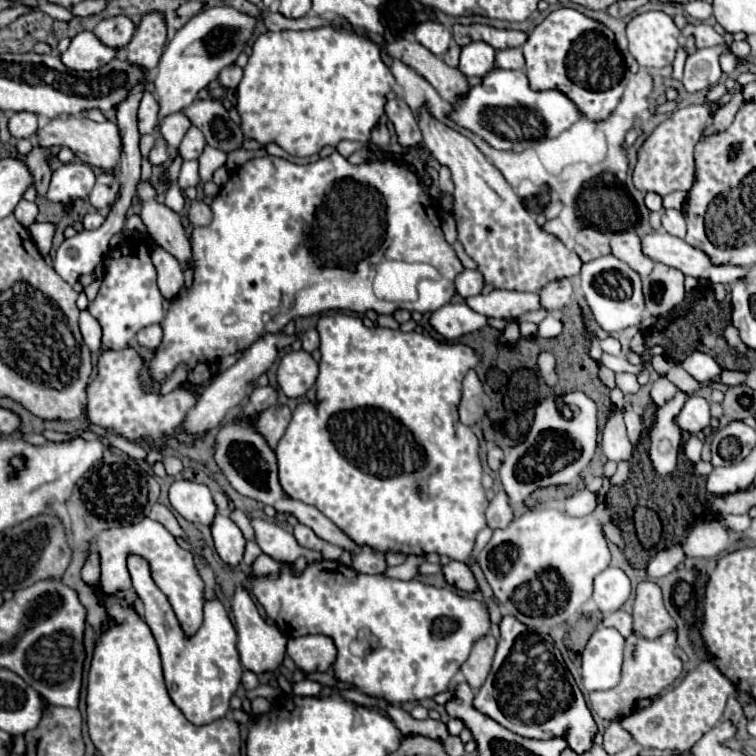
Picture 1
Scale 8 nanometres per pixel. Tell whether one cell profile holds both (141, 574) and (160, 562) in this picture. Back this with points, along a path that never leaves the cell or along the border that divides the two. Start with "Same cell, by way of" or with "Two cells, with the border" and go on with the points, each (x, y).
Two cells, with the border (139, 602), (137, 594), (132, 588), (126, 564), (127, 557), (130, 554), (137, 554), (147, 559), (151, 566), (153, 581), (164, 593)

